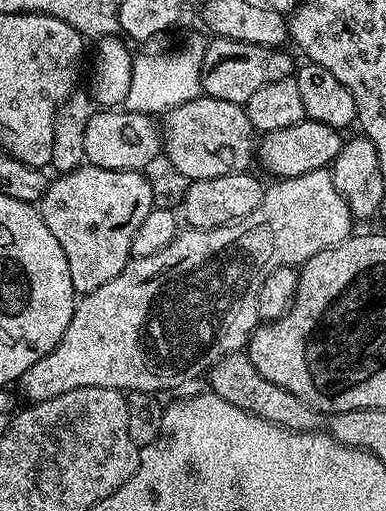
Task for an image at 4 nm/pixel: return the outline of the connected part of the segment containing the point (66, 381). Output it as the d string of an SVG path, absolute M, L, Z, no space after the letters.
M319 168L310 174L302 174L301 176L280 178L272 183L276 184L271 185L269 183L267 185L264 200L260 206L244 220L237 220L235 224L227 224L221 228L188 228L181 231L158 254L138 256L129 260L122 274L118 274L118 278L112 278L110 282L106 282L106 286L100 286L94 292L81 295L74 314L70 318L70 326L66 330L64 337L61 338L60 343L56 345L56 350L51 352L49 356L43 356L41 360L34 362L34 366L30 366L30 370L26 370L20 376L18 387L20 387L21 394L28 399L26 401L32 404L41 404L43 400L58 398L58 394L78 390L79 388L119 388L125 394L133 392L164 394L167 388L180 388L183 384L198 379L199 376L201 379L222 358L231 356L233 352L247 349L253 332L261 323L260 311L258 310L258 304L252 304L252 300L248 300L248 308L240 308L240 300L236 300L236 296L232 296L232 292L248 292L248 296L252 296L252 292L262 291L264 283L274 274L276 268L303 266L307 260L314 258L322 250L341 244L354 232L354 228L352 228L354 217L348 205L348 200L338 190L338 186L328 168Z

